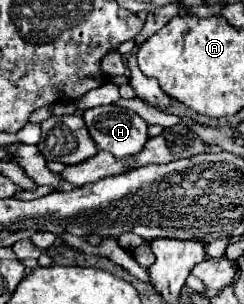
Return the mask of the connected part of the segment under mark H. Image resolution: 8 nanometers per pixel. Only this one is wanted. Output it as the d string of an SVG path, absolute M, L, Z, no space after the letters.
M116 105L92 107L84 111L84 121L96 147L114 157L128 157L138 153L148 141L148 123Z

